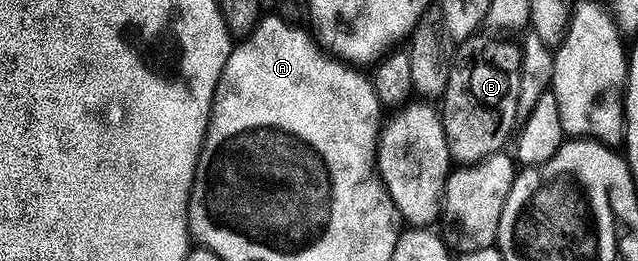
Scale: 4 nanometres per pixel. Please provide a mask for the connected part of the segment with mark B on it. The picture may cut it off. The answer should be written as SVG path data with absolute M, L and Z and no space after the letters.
M477 33L463 40L455 48L450 77L442 96L442 118L446 145L457 164L467 165L480 159L490 157L496 151L504 151L504 142L511 140L517 126L516 110L518 109L519 77L521 61L521 44L511 43L511 38L497 37L495 34Z

